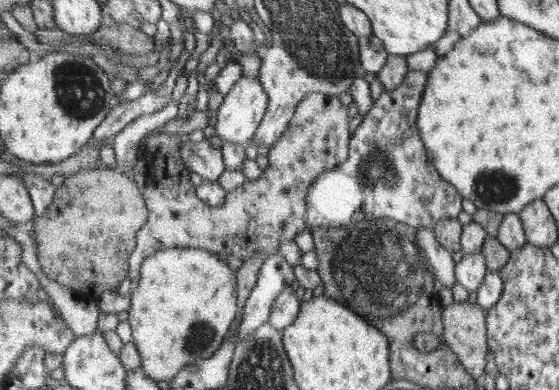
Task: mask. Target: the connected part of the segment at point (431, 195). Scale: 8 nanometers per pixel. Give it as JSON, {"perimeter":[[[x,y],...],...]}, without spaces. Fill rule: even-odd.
{"perimeter":[[[408,70],[406,79],[403,83],[395,88],[393,91],[387,91],[383,89],[381,95],[374,102],[371,112],[364,117],[363,121],[356,128],[355,135],[350,141],[350,156],[345,163],[338,165],[333,170],[322,173],[321,176],[311,185],[306,202],[308,205],[308,227],[326,226],[329,228],[339,228],[341,226],[347,226],[350,223],[363,221],[363,220],[381,220],[391,218],[392,220],[404,221],[405,224],[415,226],[416,228],[435,228],[436,225],[444,217],[456,217],[457,213],[461,213],[463,209],[463,196],[459,193],[459,190],[450,181],[442,177],[442,174],[438,172],[438,169],[434,166],[434,162],[430,158],[430,154],[427,153],[426,145],[423,143],[421,130],[418,126],[419,119],[419,107],[421,107],[422,97],[424,89],[426,88],[426,81],[428,79],[426,72],[419,72],[415,70]]]}

